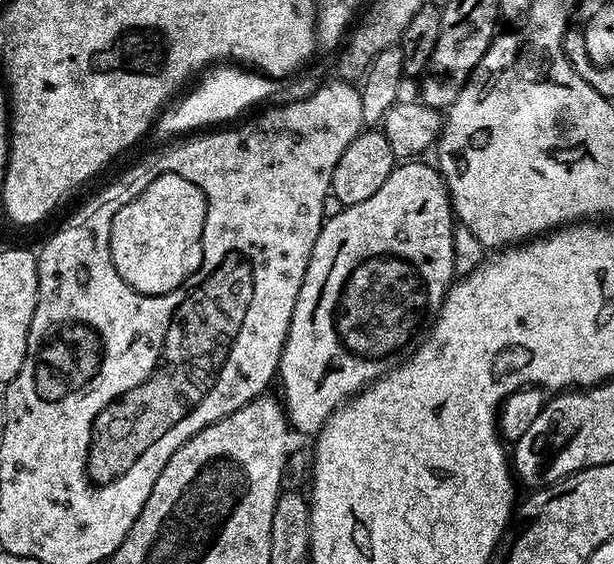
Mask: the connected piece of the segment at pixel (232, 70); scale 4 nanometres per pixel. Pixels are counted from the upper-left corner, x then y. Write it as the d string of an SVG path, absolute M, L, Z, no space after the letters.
M236 64L213 67L200 79L202 80L194 90L190 91L177 104L170 116L162 114L157 117L152 128L153 137L164 140L235 121L232 119L248 108L260 104L264 100L271 101L283 84L283 81L277 77L265 76L263 73Z

